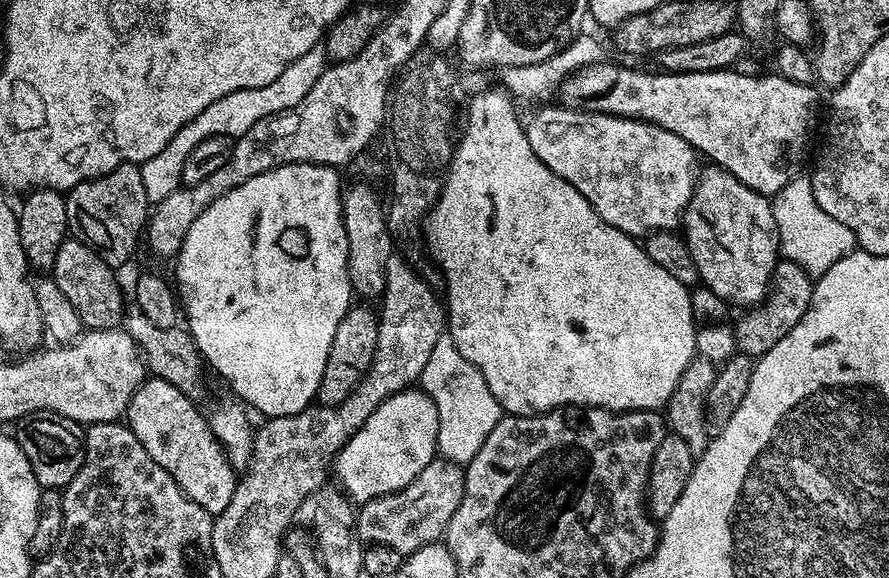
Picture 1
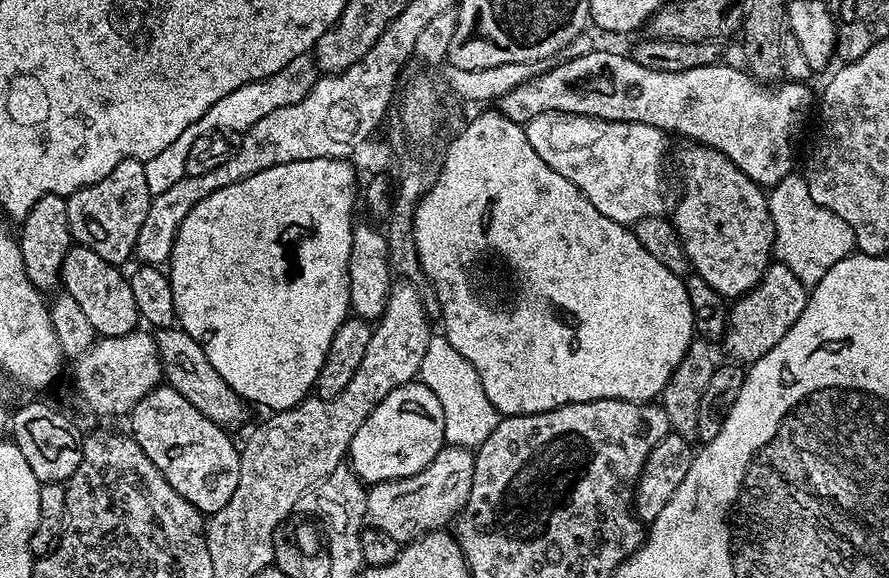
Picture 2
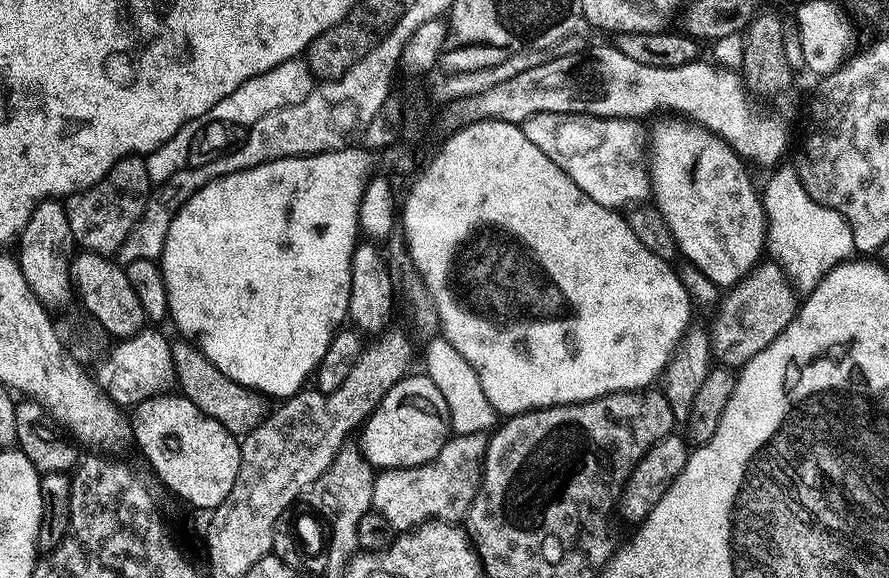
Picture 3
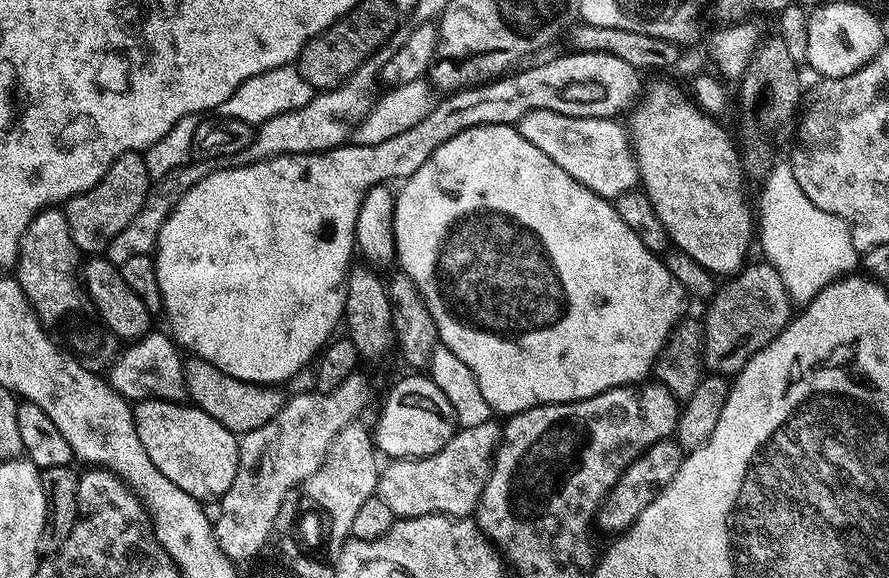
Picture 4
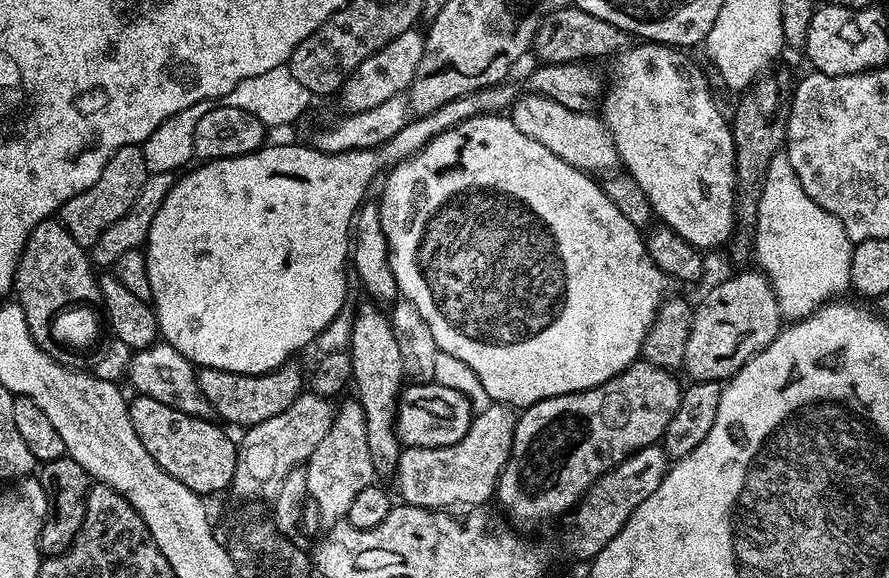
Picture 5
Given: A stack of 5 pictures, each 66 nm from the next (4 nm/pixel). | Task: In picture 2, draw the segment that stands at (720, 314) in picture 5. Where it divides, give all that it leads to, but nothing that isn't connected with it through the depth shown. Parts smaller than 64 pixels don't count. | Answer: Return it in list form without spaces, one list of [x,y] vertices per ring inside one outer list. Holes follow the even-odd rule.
[[[779,262],[769,263],[764,277],[743,296],[735,297],[726,312],[724,327],[724,352],[729,361],[741,366],[751,366],[755,360],[762,358],[782,338],[786,338],[786,330],[802,318],[802,310],[808,305],[809,289],[790,270],[790,266]]]

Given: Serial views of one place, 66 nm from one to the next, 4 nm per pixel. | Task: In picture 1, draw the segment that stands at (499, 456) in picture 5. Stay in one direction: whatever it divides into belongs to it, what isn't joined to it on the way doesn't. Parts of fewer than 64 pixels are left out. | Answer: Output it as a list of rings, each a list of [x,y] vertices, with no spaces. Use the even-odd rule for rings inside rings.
[[[443,458],[434,459],[410,486],[359,505],[355,513],[355,535],[365,545],[390,546],[390,550],[398,550],[403,557],[411,556],[422,546],[435,544],[443,537],[450,518],[454,518],[454,510],[458,510],[462,502],[463,493],[464,468]]]

